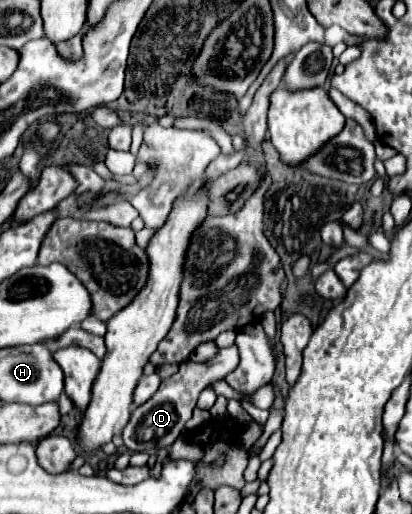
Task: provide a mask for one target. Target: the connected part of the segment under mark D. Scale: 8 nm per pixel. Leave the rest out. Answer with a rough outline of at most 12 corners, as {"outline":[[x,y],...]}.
{"outline":[[238,346],[186,360],[132,410],[130,452],[170,448],[198,394],[238,366]]}

